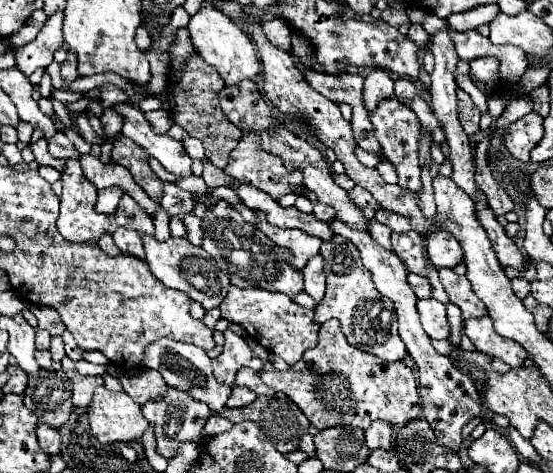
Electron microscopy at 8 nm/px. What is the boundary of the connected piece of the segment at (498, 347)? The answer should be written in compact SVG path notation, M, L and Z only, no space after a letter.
M489 316L465 320L463 332L469 336L469 340L473 342L473 346L479 352L485 352L493 358L499 358L509 366L521 366L527 358L527 352L521 344L517 344L515 340L509 340L505 336L499 336L495 332Z

